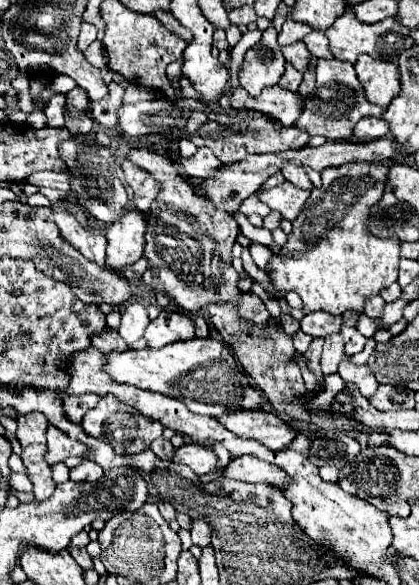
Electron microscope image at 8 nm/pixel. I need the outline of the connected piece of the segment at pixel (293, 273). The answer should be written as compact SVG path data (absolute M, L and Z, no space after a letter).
M343 164L321 172L323 186L315 188L305 202L293 232L281 254L271 260L269 276L277 290L297 292L305 302L305 312L325 310L343 314L347 310L363 312L363 300L379 294L397 280L399 274L399 238L375 238L367 230L371 206L385 192L383 164Z

